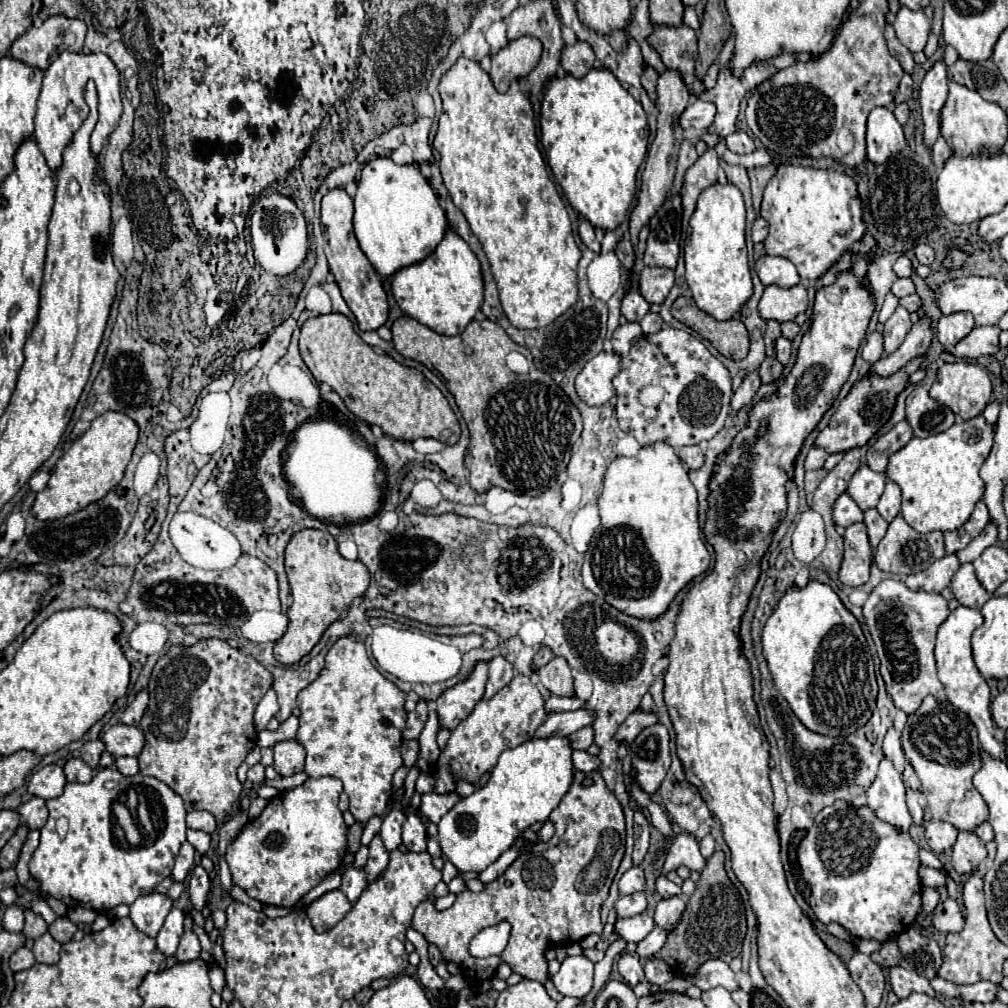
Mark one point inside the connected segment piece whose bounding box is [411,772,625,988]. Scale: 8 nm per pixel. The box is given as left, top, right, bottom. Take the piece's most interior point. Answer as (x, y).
(555, 892)

